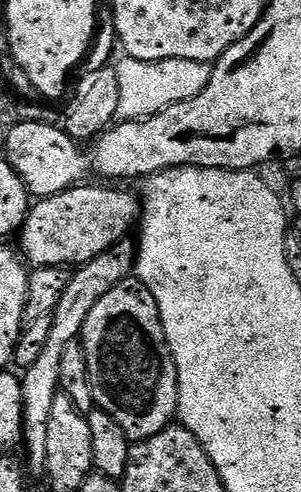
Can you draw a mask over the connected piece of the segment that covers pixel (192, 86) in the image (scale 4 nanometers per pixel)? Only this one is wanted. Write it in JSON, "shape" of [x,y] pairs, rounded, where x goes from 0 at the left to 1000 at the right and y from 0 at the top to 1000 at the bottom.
{"shape":[[[412,112],[405,120],[389,130],[385,150],[389,165],[402,167],[402,207],[389,215],[389,238],[409,248],[515,236],[561,215],[668,191],[701,157],[701,130],[638,122],[482,126],[429,112]]]}

